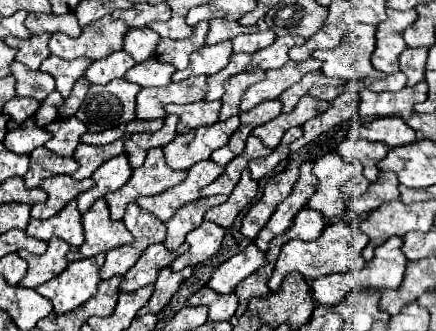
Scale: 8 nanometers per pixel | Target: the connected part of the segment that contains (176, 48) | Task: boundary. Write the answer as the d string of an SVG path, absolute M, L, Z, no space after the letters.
M200 22L194 26L194 34L186 40L160 40L158 48L154 50L154 58L160 62L168 62L178 70L184 70L190 64L190 54L196 52L206 44L208 22Z

